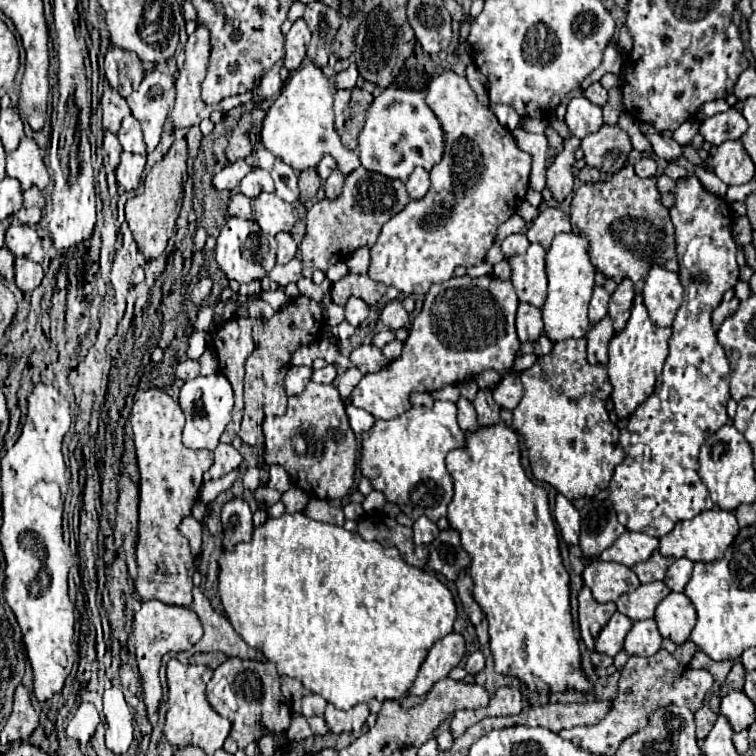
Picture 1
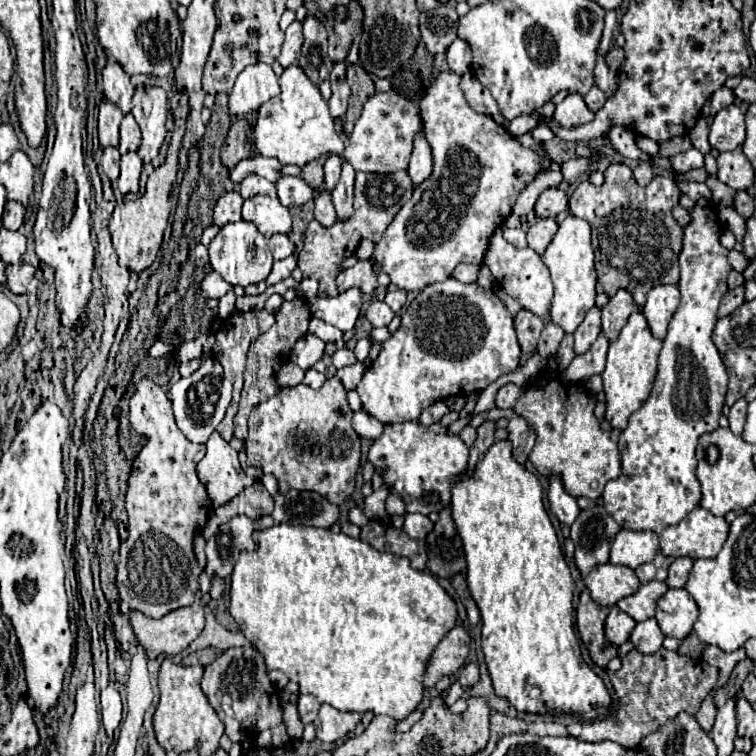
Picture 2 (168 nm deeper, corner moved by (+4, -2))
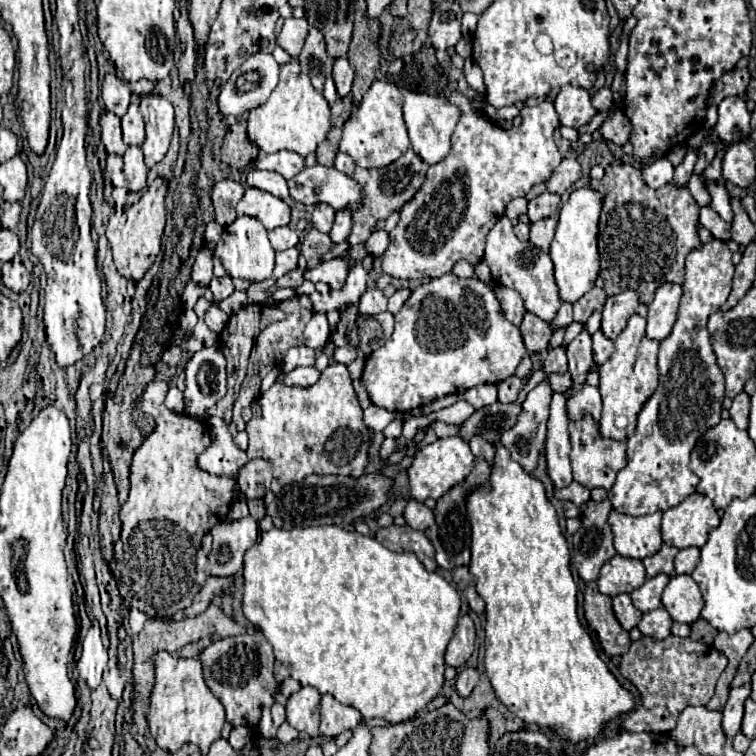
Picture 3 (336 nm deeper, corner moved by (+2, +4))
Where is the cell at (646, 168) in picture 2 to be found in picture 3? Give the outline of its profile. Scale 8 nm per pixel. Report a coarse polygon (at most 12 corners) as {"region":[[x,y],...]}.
{"region":[[658,158],[642,168],[650,188],[672,182],[674,166]]}

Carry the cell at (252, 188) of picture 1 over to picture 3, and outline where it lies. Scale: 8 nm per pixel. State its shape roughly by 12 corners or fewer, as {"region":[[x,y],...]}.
{"region":[[250,170],[248,186],[288,200],[286,180],[276,172]]}

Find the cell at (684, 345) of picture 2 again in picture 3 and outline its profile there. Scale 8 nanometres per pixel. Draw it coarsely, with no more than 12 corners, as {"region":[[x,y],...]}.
{"region":[[726,242],[686,256],[656,392],[608,500],[628,516],[696,492],[696,440],[720,422],[708,318],[732,288]]}

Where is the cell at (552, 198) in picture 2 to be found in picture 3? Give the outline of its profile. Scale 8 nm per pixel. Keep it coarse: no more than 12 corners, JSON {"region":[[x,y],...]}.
{"region":[[544,192],[528,202],[530,222],[554,216],[560,196]]}

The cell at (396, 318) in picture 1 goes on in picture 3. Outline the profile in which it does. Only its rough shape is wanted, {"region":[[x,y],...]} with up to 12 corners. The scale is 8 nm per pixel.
{"region":[[366,290],[358,302],[362,316],[386,312],[386,296]]}

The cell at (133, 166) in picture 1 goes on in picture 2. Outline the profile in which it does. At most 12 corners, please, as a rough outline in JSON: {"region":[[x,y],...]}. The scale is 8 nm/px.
{"region":[[136,152],[120,160],[118,188],[138,194],[142,160]]}

